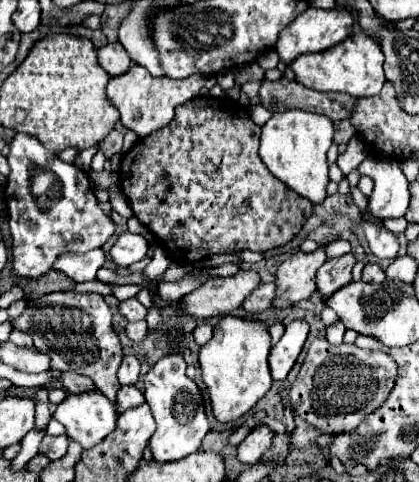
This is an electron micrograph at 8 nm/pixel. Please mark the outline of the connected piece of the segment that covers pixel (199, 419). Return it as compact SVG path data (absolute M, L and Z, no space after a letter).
M164 355L144 377L144 397L156 419L156 431L150 437L152 459L158 463L180 461L190 453L198 451L204 435L208 433L208 419L204 413L204 401L200 389L192 379L186 377L186 363L182 355Z

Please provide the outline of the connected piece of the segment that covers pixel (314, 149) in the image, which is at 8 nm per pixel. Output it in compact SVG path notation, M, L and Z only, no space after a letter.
M284 111L274 113L262 127L260 141L260 159L272 171L276 179L280 179L290 191L308 199L310 203L322 203L328 193L328 161L326 151L332 145L332 121L324 119L324 115L306 113L306 111Z

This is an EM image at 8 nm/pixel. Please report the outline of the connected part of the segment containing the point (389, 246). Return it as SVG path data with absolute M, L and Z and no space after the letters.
M364 218L362 219L362 228L372 253L378 259L394 259L398 255L400 245L398 245L398 239L392 231L388 231L384 227L378 227L378 225L372 225Z

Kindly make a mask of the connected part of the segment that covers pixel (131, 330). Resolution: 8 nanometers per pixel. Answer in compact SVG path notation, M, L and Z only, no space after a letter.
M136 321L136 323L128 323L124 331L126 331L126 335L128 335L134 343L142 343L142 341L146 339L148 327L146 327L146 321Z

